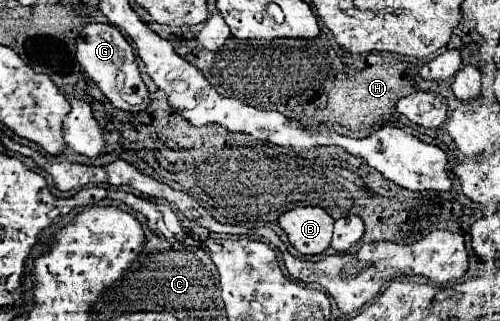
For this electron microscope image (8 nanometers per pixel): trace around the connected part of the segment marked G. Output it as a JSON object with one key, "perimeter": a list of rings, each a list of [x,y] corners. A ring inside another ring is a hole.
{"perimeter":[[[87,23],[83,25],[81,33],[79,33],[81,41],[77,41],[77,61],[81,63],[81,67],[87,71],[87,75],[99,85],[99,89],[105,93],[105,97],[123,111],[131,111],[137,113],[141,111],[141,105],[131,105],[127,99],[123,99],[123,95],[117,91],[117,75],[123,73],[125,75],[125,83],[123,83],[123,93],[125,95],[137,95],[139,101],[147,103],[147,87],[139,75],[137,69],[137,61],[135,61],[135,53],[133,47],[129,45],[129,41],[119,33],[119,29],[115,29],[113,25],[107,23]]]}

